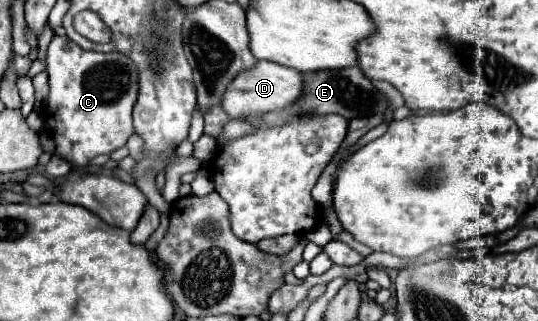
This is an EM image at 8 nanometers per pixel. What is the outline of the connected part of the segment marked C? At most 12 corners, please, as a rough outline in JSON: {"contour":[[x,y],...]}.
{"contour":[[55,35],[45,125],[85,168],[135,133],[139,69]]}

